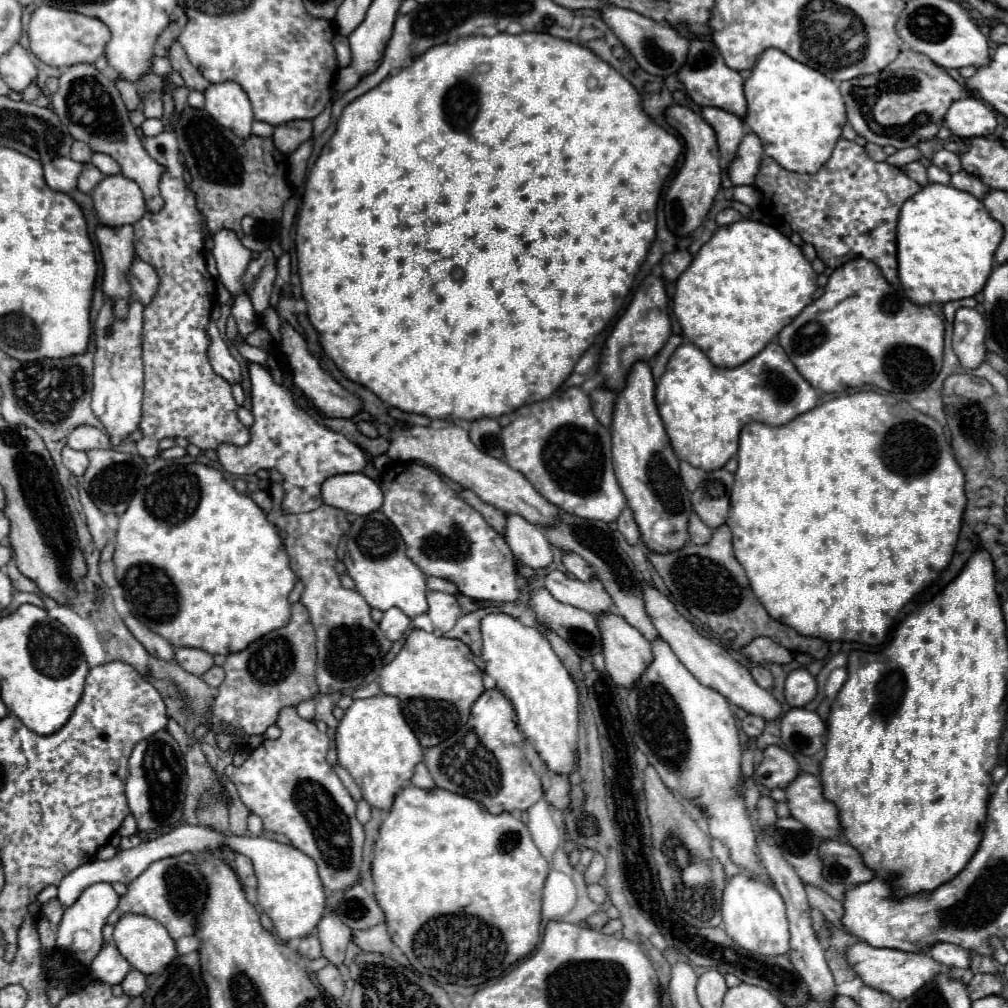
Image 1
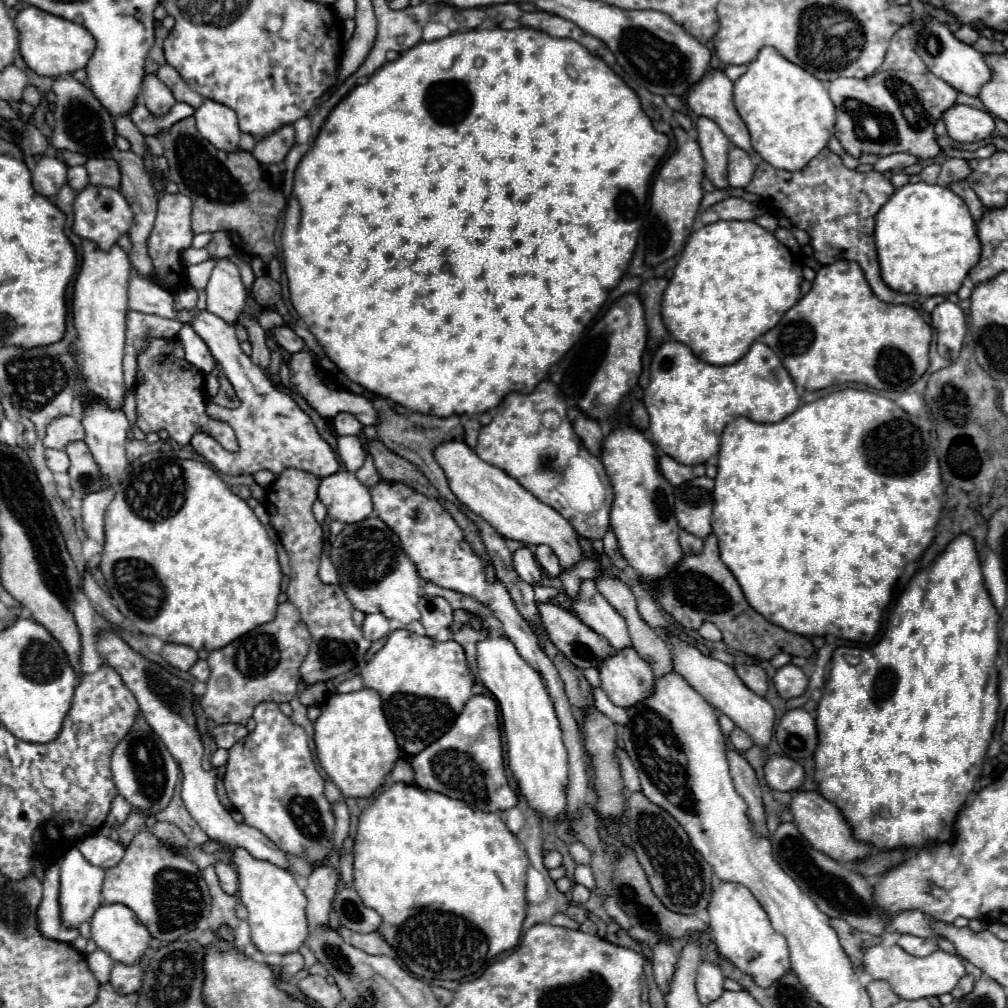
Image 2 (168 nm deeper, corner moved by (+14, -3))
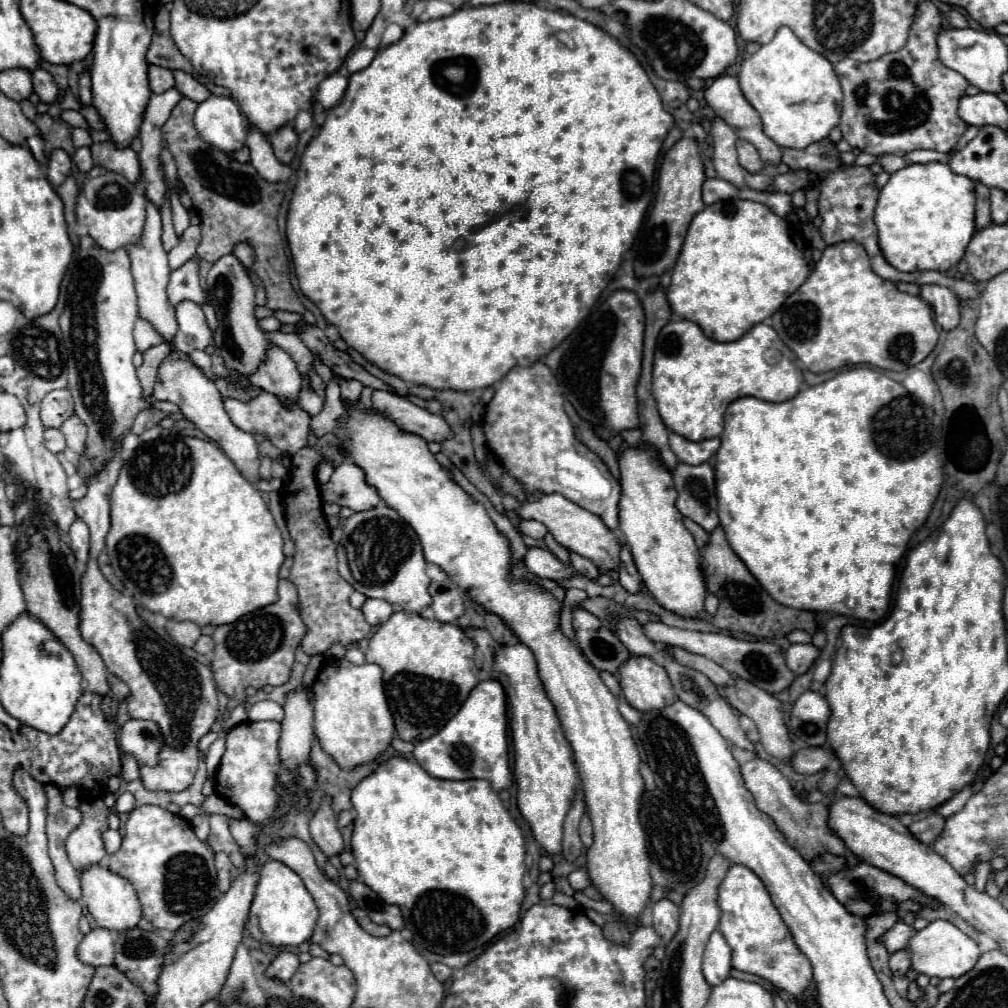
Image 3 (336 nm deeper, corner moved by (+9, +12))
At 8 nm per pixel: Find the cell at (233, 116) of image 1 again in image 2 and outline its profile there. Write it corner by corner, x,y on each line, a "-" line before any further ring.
206,98
200,108
196,108
196,128
202,138
212,142
216,148
234,152
238,148
240,128
236,112
216,100

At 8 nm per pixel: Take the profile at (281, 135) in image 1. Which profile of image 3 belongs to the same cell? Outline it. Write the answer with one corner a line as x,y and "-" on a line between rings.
291,125
281,127
279,131
275,131
273,135
269,135
269,141
273,145
273,151
277,155
277,159
285,165
291,163
293,155
295,155
295,147
297,147
297,133

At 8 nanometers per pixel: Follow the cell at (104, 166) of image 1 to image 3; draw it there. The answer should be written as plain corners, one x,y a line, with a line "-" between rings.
109,141
107,143
93,143
91,153
93,153
95,165
101,165
101,167
115,171
115,173
121,173
131,183
137,183
141,179
139,159
131,147
117,149

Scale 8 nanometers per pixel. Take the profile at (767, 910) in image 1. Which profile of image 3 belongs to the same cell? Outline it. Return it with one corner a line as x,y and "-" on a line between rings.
731,865
723,883
719,885
719,907
721,907
721,919
719,919
719,931
723,933
723,937
727,939
727,943
733,949
733,969
737,971
745,971
745,973
753,973
759,975
763,979
767,979
769,983
773,983
777,989
787,991
793,997
801,997
805,989
809,989
809,985
813,985
813,971
811,971
811,963
809,959
797,949
785,921
781,919
779,911
775,909
769,891
765,889
763,881
745,865

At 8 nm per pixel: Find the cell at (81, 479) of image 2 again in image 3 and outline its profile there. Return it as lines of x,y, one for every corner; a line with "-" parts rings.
73,415
73,417
69,417
59,429
61,429
61,433
65,435
67,445
69,445
75,453
83,455
83,453
85,453
85,437
87,437
87,427
83,425
83,421
81,421
77,415

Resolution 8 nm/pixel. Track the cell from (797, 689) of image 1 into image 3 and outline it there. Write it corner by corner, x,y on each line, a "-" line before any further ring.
797,643
785,651
785,661
795,675
803,675
817,657
819,657
819,649
813,643
807,643
807,645

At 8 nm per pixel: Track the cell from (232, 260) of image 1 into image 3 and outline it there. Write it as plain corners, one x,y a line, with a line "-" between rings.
225,255
217,263
213,263
211,271
207,273
207,295
217,313
217,331
215,331
215,345
225,361
225,367
237,371
237,375
251,377
259,365
267,357
267,349
271,341
267,333
257,325
255,319
255,287
235,255

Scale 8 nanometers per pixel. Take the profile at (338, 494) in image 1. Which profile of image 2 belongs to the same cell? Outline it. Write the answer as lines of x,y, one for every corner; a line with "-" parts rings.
340,470
320,480
318,498
328,508
330,520
346,524
360,522
370,516
372,500
368,488
348,470

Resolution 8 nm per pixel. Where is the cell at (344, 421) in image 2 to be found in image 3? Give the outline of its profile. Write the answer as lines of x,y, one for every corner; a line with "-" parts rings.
343,379
341,381
341,397
345,401
353,401
353,403
359,403
359,395
363,391
363,385
355,379

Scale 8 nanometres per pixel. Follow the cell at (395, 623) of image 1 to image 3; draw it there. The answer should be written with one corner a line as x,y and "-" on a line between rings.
367,599
361,607
361,613
365,615
369,625
377,627
377,625
383,625
391,617
393,607
387,601
381,601
381,599

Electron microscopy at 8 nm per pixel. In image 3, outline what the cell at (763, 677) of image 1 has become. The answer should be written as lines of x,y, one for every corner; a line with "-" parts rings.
649,621
643,627
643,633
659,645
677,645
689,653
697,653
703,657
709,657
711,661
719,663
721,667
725,667
731,675
737,675
761,689
765,689
767,693
775,695
781,693
783,689
787,689
793,681
795,681
795,673
789,671
789,667
785,665
785,657
783,651
779,649
779,645
769,643
769,641
745,641
745,639
735,639
731,635
723,635
723,633
701,633
701,631
687,631
687,629
677,629
677,627
669,627
661,621

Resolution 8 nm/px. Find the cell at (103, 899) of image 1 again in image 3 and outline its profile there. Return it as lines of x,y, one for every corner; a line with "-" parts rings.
103,799
85,801
79,805
79,811
83,815
83,821
67,837
67,855
77,871
105,859
107,851
103,847
103,833
107,829
107,819
111,813

